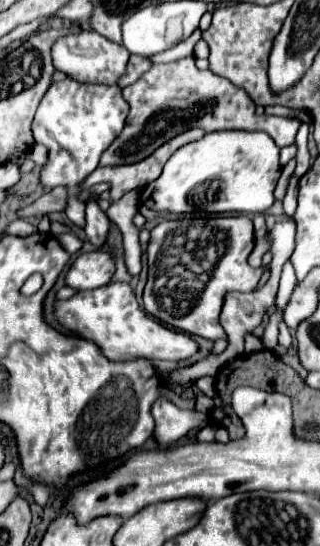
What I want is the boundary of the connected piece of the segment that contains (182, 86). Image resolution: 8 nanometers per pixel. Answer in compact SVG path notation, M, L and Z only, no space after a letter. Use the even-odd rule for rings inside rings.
M183 57L173 63L153 65L139 81L123 89L123 99L131 107L131 117L127 119L119 137L103 151L99 167L115 167L115 165L131 165L145 157L149 157L157 147L161 147L171 137L201 127L205 131L221 131L221 129L243 129L243 131L265 131L277 147L285 147L295 143L295 135L299 129L297 119L275 117L275 115L255 115L253 99L249 95L241 95L241 89L229 83L227 79L201 71L195 65L195 57Z

